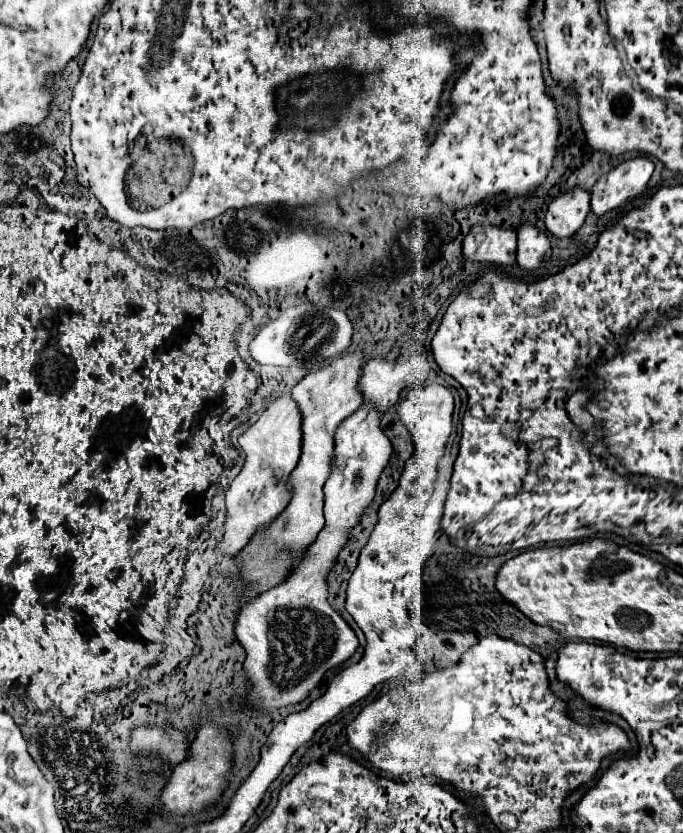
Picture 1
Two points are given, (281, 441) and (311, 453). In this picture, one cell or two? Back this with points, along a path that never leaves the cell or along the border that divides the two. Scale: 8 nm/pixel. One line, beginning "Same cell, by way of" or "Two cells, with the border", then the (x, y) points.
Two cells, with the border (270, 523), (290, 503), (291, 489), (289, 487), (289, 479), (292, 472), (297, 468), (302, 455), (303, 416), (297, 402), (292, 398), (291, 390)

